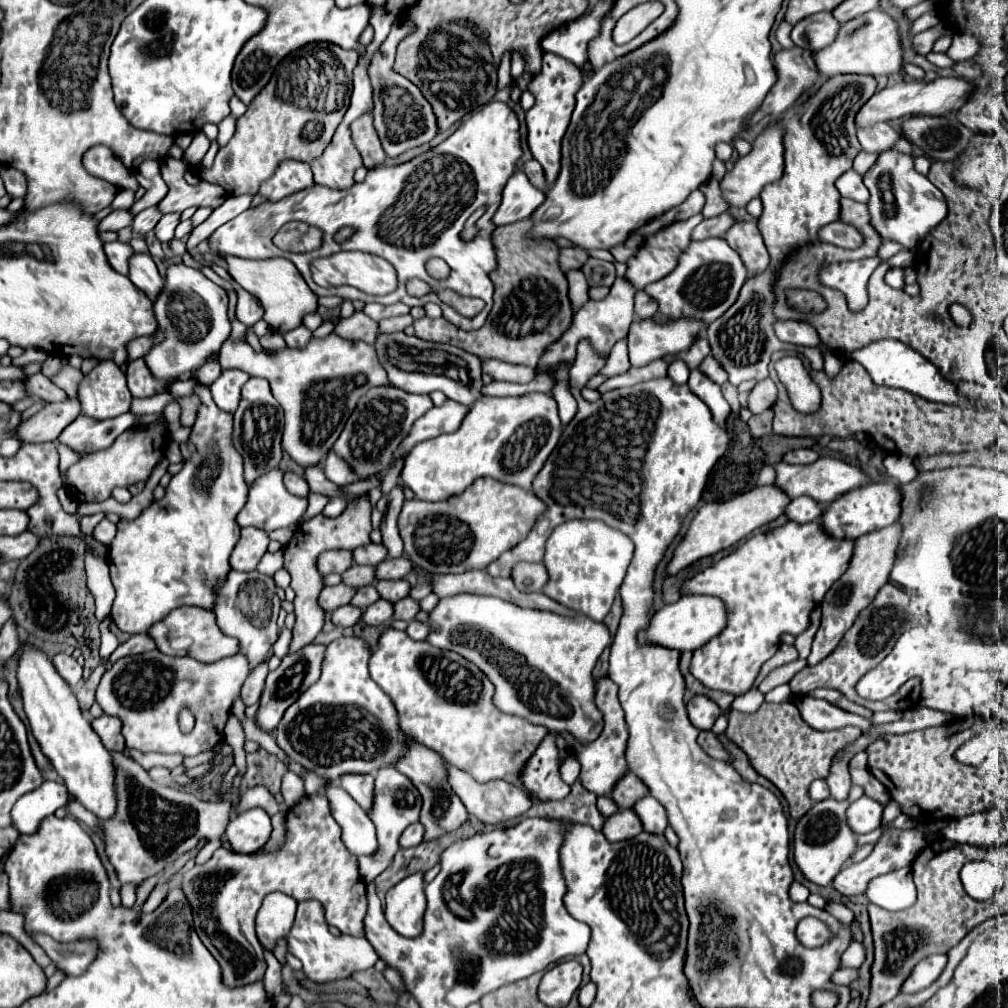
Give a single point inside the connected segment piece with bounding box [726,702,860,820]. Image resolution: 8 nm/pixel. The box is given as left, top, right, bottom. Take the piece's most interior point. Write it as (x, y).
(781, 746)

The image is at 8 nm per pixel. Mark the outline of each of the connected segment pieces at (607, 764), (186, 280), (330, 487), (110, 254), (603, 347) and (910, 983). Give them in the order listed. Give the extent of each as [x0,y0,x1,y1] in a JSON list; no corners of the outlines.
[[560,676,630,796],[144,264,230,382],[306,466,364,504],[104,242,134,274],[538,276,638,366],[902,954,948,994]]

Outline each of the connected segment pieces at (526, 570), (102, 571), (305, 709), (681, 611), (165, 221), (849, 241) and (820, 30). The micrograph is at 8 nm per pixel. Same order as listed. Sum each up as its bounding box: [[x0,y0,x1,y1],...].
[[514,564,548,592],[86,550,114,622],[276,638,402,778],[638,594,728,650],[154,214,180,242],[820,220,864,250],[792,12,840,52]]

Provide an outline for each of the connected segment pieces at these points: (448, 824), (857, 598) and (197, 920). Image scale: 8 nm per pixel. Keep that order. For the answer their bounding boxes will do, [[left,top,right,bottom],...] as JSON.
[[394,740,468,840],[808,524,902,666],[182,794,366,988]]

